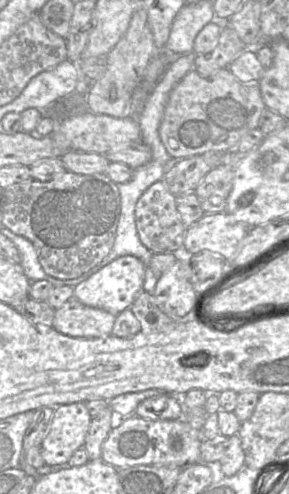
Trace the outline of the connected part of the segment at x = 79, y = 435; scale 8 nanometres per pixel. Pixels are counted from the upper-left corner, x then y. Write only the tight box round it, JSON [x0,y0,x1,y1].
[41,402,91,464]

